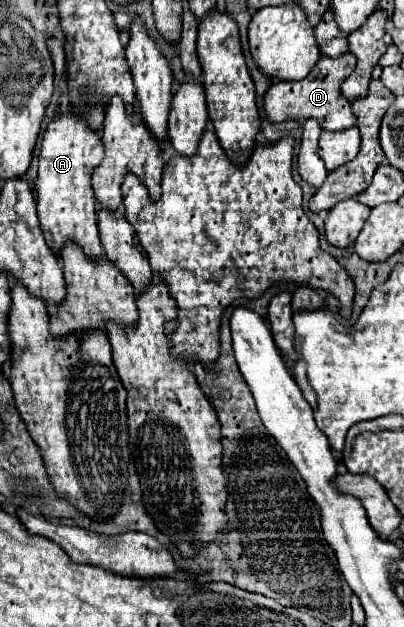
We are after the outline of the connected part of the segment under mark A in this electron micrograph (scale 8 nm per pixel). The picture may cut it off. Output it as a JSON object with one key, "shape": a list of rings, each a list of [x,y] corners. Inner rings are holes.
{"shape":[[[72,113],[58,115],[46,129],[40,161],[38,161],[38,179],[36,179],[36,197],[38,197],[38,219],[44,233],[44,239],[54,255],[60,255],[64,245],[72,241],[86,253],[90,259],[100,259],[104,249],[98,237],[96,221],[96,199],[90,185],[90,173],[102,163],[104,145],[98,133],[86,127],[80,117]]]}

